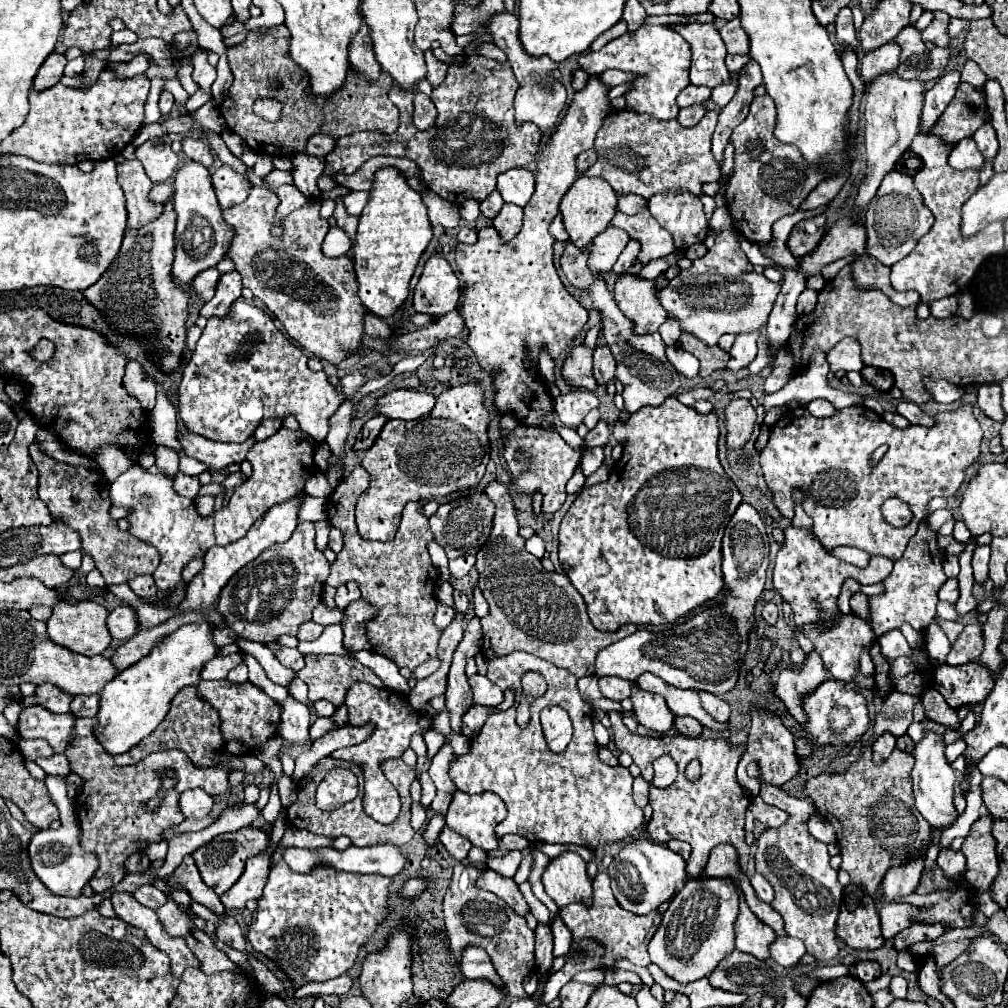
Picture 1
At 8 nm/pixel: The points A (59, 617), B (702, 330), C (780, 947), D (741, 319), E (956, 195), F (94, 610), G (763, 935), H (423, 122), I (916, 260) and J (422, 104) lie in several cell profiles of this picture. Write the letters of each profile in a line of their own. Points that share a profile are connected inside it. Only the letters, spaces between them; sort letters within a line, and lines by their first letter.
A F
B D
C
E I
G
H J

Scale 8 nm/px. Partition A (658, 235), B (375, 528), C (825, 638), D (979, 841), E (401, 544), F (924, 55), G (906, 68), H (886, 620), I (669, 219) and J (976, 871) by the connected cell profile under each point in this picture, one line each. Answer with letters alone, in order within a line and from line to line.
A
B
C
D J
E
F G
H
I

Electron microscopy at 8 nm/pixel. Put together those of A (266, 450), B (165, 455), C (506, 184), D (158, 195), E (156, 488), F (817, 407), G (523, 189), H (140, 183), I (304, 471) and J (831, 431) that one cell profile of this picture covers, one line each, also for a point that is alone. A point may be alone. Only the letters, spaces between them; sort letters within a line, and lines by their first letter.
A I
B
C G
D
E
F
H
J

